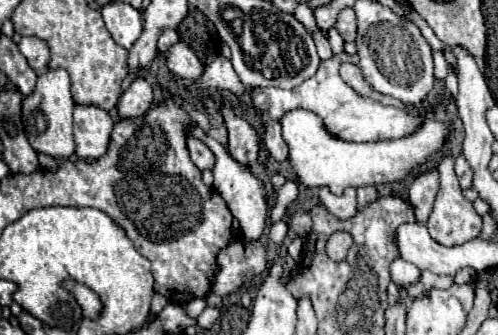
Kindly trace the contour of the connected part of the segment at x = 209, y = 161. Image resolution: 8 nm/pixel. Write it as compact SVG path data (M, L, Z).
M188 137L186 139L186 147L188 147L192 163L198 169L212 169L214 167L214 155L212 155L212 151L202 141L198 141L194 137Z

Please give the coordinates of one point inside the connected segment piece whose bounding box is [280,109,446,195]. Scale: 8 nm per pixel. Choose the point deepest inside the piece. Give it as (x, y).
(318, 160)

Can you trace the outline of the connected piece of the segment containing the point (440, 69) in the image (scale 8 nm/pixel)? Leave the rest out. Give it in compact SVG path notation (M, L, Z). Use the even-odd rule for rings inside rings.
M434 53L434 67L436 67L436 79L442 83L448 77L448 63L442 57L442 53Z

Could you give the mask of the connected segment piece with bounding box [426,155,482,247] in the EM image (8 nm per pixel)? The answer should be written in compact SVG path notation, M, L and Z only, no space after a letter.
M444 155L440 159L438 171L440 171L440 189L438 189L432 213L428 217L428 223L426 223L430 237L446 247L454 247L458 243L466 243L470 239L476 239L482 231L482 217L474 211L472 203L462 195L462 189L458 185L458 177L454 173L454 157Z

